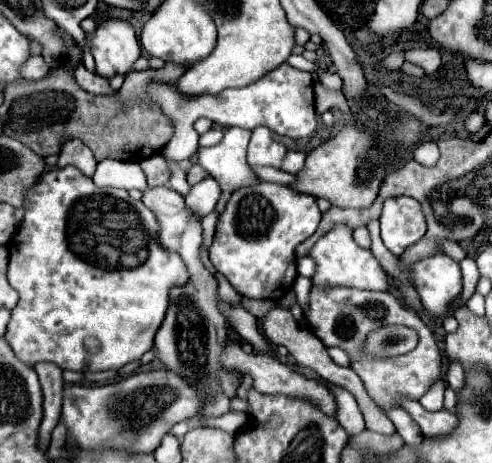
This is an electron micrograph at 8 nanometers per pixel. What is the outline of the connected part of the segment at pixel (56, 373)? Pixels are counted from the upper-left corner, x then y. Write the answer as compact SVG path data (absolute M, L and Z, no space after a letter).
M53 362L35 364L39 374L39 382L43 388L43 422L41 422L41 446L49 446L49 438L53 428L59 422L61 398L63 398L63 370Z

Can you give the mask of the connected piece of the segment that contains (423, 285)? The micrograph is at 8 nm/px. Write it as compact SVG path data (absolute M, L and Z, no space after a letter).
M443 252L415 262L411 266L411 280L423 306L435 318L449 314L453 300L459 298L463 288L459 262Z

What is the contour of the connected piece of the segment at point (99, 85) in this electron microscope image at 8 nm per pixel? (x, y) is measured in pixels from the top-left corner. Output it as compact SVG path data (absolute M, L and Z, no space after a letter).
M83 64L75 70L75 78L77 78L77 84L79 84L85 92L89 92L89 94L109 94L109 96L117 94L117 90L113 90L113 88L109 86L109 80L105 80L103 76L97 76L97 74L93 74L93 72L89 72Z

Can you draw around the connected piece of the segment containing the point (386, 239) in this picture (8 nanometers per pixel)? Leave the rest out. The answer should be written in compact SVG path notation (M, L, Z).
M407 196L387 198L381 212L381 240L387 250L401 256L411 244L425 236L427 224L417 200Z

